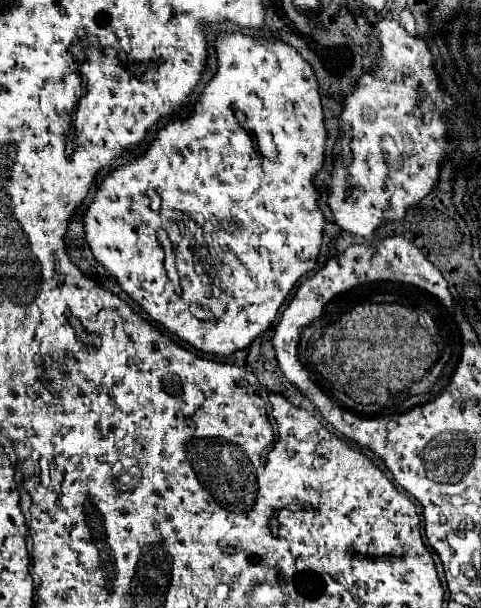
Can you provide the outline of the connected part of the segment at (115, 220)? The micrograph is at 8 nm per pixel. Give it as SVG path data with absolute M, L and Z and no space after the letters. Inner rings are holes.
M221 32L221 34L217 34L217 42L215 42L215 48L217 48L217 74L215 74L215 78L205 86L205 90L203 90L203 94L201 94L201 98L199 98L199 102L195 104L195 110L193 110L193 114L187 118L187 120L175 120L175 122L169 122L167 126L163 126L161 130L159 130L159 134L157 134L157 138L151 142L151 146L147 148L144 153L135 159L135 161L131 161L131 164L125 164L125 166L121 166L121 168L117 168L117 170L113 170L107 178L105 178L105 182L103 182L103 186L97 190L97 196L93 198L93 202L91 202L91 206L89 206L89 210L87 210L87 214L85 214L85 238L89 238L89 246L91 246L91 250L93 250L93 254L97 256L97 260L109 270L109 274L111 276L115 276L117 280L119 280L119 284L121 284L121 288L153 318L153 320L157 320L159 324L163 324L167 330L171 330L173 334L177 334L181 340L185 340L185 342L189 342L191 346L195 346L195 348L199 348L199 350L203 350L203 352L211 352L211 354L219 354L219 356L229 356L229 354L233 354L233 352L237 352L237 350L241 350L241 348L245 348L245 346L249 346L261 332L265 332L269 326L271 326L271 322L275 320L275 316L277 316L277 312L279 312L279 306L283 304L283 300L291 294L291 290L295 288L295 284L297 284L297 280L303 276L303 274L307 274L307 272L311 272L311 270L315 270L317 268L317 256L319 256L319 248L321 248L321 240L323 240L323 228L325 228L325 224L327 224L327 220L325 220L325 216L323 216L323 212L321 212L321 208L319 208L319 198L321 198L321 194L319 194L319 188L317 188L317 184L315 184L315 176L317 176L317 172L323 168L323 164L325 164L325 140L327 140L327 130L325 130L325 124L323 124L323 110L321 110L321 98L319 98L319 90L317 90L317 78L313 76L313 70L309 68L309 64L305 64L305 60L301 58L301 54L295 50L295 48L291 48L289 44L283 44L283 42L267 42L267 40L257 40L257 38L251 38L251 36L245 36L245 34L239 34L239 32L235 32L235 34L225 34L225 32ZM159 173L159 184L150 183L149 179L152 179L150 176ZM152 186L154 189L157 189L157 194L161 196L161 210L159 210L159 216L161 216L161 224L165 224L165 230L167 230L167 234L169 234L169 238L171 238L171 242L173 242L173 246L175 246L175 252L177 252L177 272L179 272L179 278L181 278L181 288L183 288L183 292L181 292L181 298L183 298L183 302L187 302L187 306L191 304L191 302L197 302L197 304L201 304L205 310L209 310L209 312L213 312L215 314L215 320L213 322L203 322L203 320L197 320L195 316L191 316L191 312L189 312L189 308L187 306L179 306L179 302L181 302L181 298L173 292L173 284L171 284L171 280L167 278L167 272L165 272L165 268L163 268L163 246L161 246L161 242L157 240L157 224L159 224L159 216L157 216L157 212L155 210L151 210L151 200L149 200L149 194L147 194L147 188Z

